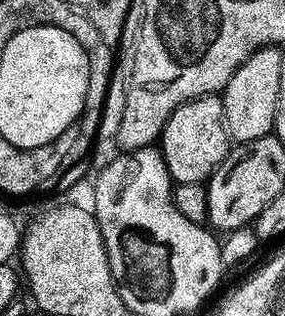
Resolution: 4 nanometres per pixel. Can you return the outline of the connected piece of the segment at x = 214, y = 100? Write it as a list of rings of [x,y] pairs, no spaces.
[[[219,94],[200,95],[186,101],[170,113],[158,140],[158,149],[166,161],[173,184],[204,183],[228,156],[230,140],[224,124],[224,100]]]

